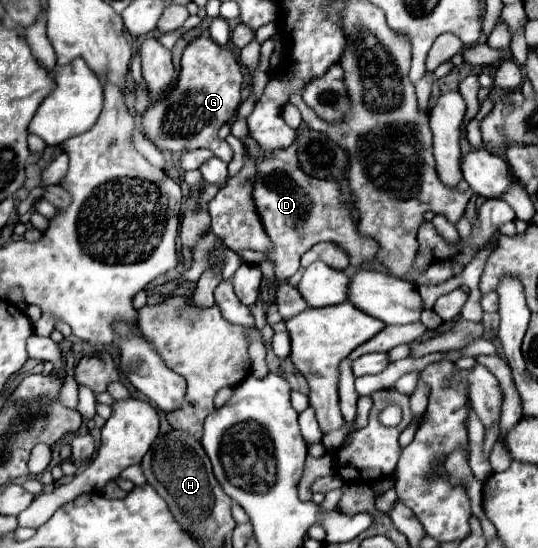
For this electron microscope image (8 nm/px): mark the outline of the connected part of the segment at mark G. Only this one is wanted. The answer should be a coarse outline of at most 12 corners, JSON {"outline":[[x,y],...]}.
{"outline":[[208,36],[142,114],[164,152],[232,148],[218,138],[242,102],[238,56]]}

